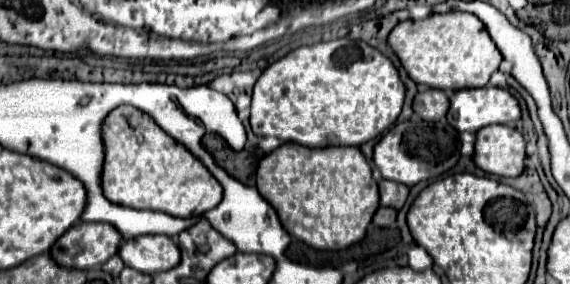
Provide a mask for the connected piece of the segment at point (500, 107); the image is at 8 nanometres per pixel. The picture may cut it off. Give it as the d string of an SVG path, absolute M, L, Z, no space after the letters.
M500 87L462 89L450 99L448 123L458 131L476 133L492 123L512 123L522 115L514 95Z

